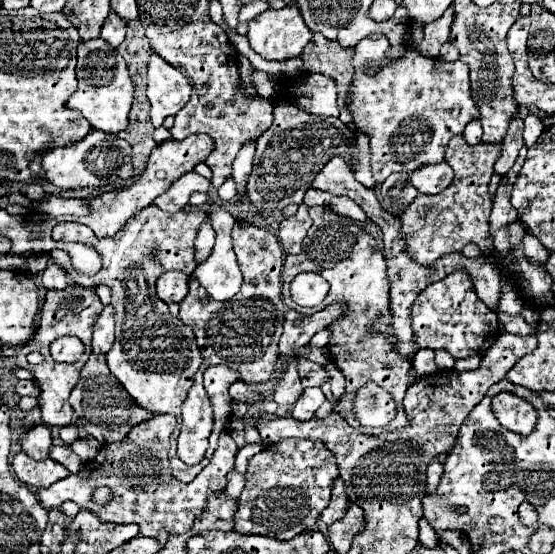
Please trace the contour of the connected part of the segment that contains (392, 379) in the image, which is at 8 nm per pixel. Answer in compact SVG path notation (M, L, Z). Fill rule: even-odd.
M313 206L309 208L309 216L313 220L313 226L303 240L303 252L285 258L283 298L287 300L289 308L299 308L293 300L289 300L289 284L301 272L315 272L331 284L327 302L319 304L319 308L335 302L343 302L347 306L345 314L341 316L343 320L329 326L332 336L327 344L327 352L331 356L331 362L343 372L347 380L347 394L339 399L341 401L337 413L355 428L355 392L369 380L383 386L383 390L391 394L397 410L403 408L401 402L409 386L407 372L411 368L411 362L395 352L395 336L391 336L387 266L383 252L377 248L377 242L357 222L335 214L329 206Z

